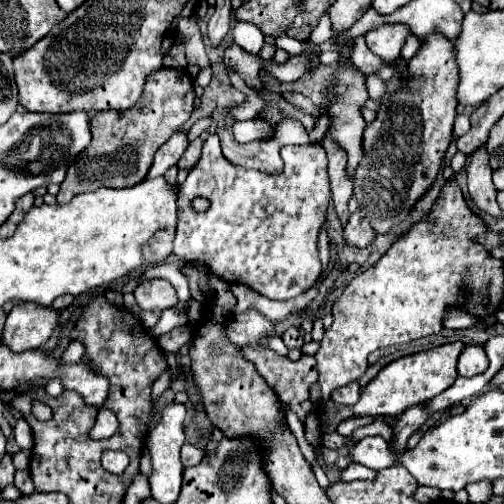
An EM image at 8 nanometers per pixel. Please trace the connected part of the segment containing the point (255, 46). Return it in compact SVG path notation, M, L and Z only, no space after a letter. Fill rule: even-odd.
M239 22L235 28L233 28L233 40L235 44L243 46L245 52L257 56L263 48L263 32L255 26L255 24L249 24L249 22Z

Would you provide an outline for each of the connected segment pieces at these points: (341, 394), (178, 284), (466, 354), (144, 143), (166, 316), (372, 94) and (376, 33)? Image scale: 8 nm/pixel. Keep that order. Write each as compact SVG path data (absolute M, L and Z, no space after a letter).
M351 382L351 384L343 386L343 388L333 390L331 400L337 402L337 404L347 404L347 406L355 404L355 402L359 400L359 384L353 384L353 382Z
M165 262L165 264L155 264L155 266L149 266L147 272L145 272L147 278L165 278L173 284L173 288L177 290L177 296L179 300L189 300L191 298L191 292L189 292L189 282L183 274L183 268L175 262Z
M467 344L459 356L459 376L475 376L485 372L489 366L489 358L483 346Z
M161 68L147 78L145 90L143 90L143 94L141 94L141 98L137 100L135 106L131 106L129 110L123 110L123 112L115 112L115 114L97 112L91 118L91 144L85 148L85 152L79 152L77 160L69 166L67 178L63 180L61 190L57 194L57 202L67 204L75 194L97 190L99 186L129 188L129 186L135 186L135 184L143 182L157 148L163 146L189 120L189 116L193 112L193 102L195 102L195 90L193 88L195 86L193 86L193 80L191 80L187 70Z
M169 308L169 310L163 310L163 316L161 316L161 320L155 324L155 328L152 328L151 332L157 338L166 334L167 332L171 332L175 326L181 326L181 324L187 324L187 318L185 318L185 314L181 314L181 312L175 312L173 308Z
M377 74L365 76L365 84L367 84L369 98L375 102L379 102L387 94L387 84Z
M385 24L377 30L371 30L365 36L365 42L373 54L383 60L393 60L401 56L401 46L411 30L405 24Z

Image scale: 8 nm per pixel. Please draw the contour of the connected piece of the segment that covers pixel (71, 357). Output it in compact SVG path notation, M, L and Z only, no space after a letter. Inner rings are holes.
M73 340L73 342L69 344L69 348L63 352L61 362L73 364L73 362L79 362L83 356L85 356L85 346L83 346L79 340Z

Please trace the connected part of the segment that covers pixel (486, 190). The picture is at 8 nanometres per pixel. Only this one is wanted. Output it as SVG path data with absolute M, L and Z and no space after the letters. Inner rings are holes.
M481 146L477 152L471 154L471 162L467 168L467 178L469 178L469 194L473 204L481 210L487 212L495 218L501 216L501 208L495 200L497 190L491 182L491 168L489 168L489 156L485 146Z

